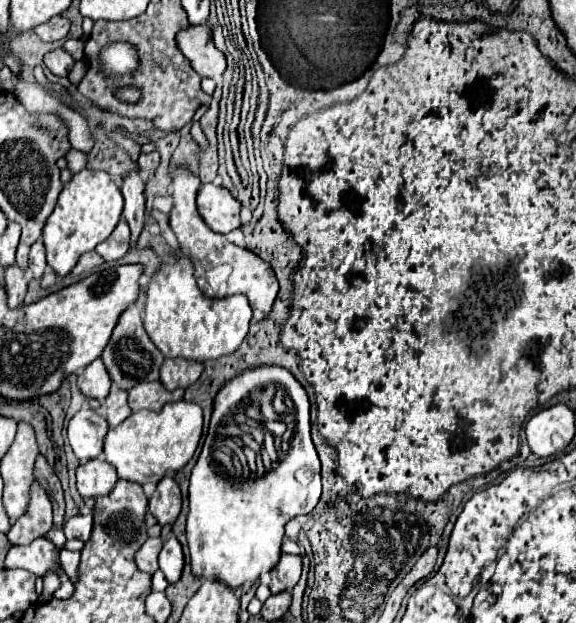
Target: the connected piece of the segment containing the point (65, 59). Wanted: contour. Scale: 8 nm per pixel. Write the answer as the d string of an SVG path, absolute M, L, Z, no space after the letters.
M55 49L45 55L45 67L59 77L67 77L69 71L73 69L73 65L75 65L75 61L65 49Z

